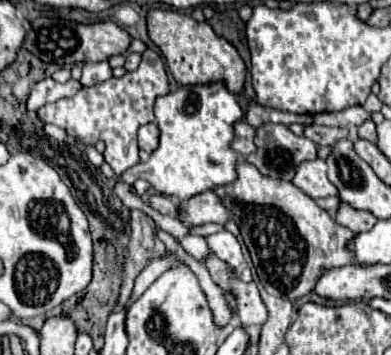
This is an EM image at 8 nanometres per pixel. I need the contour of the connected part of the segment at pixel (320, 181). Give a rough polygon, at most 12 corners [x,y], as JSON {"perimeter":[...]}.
{"perimeter":[[306,160],[292,180],[306,196],[338,196],[326,162]]}

